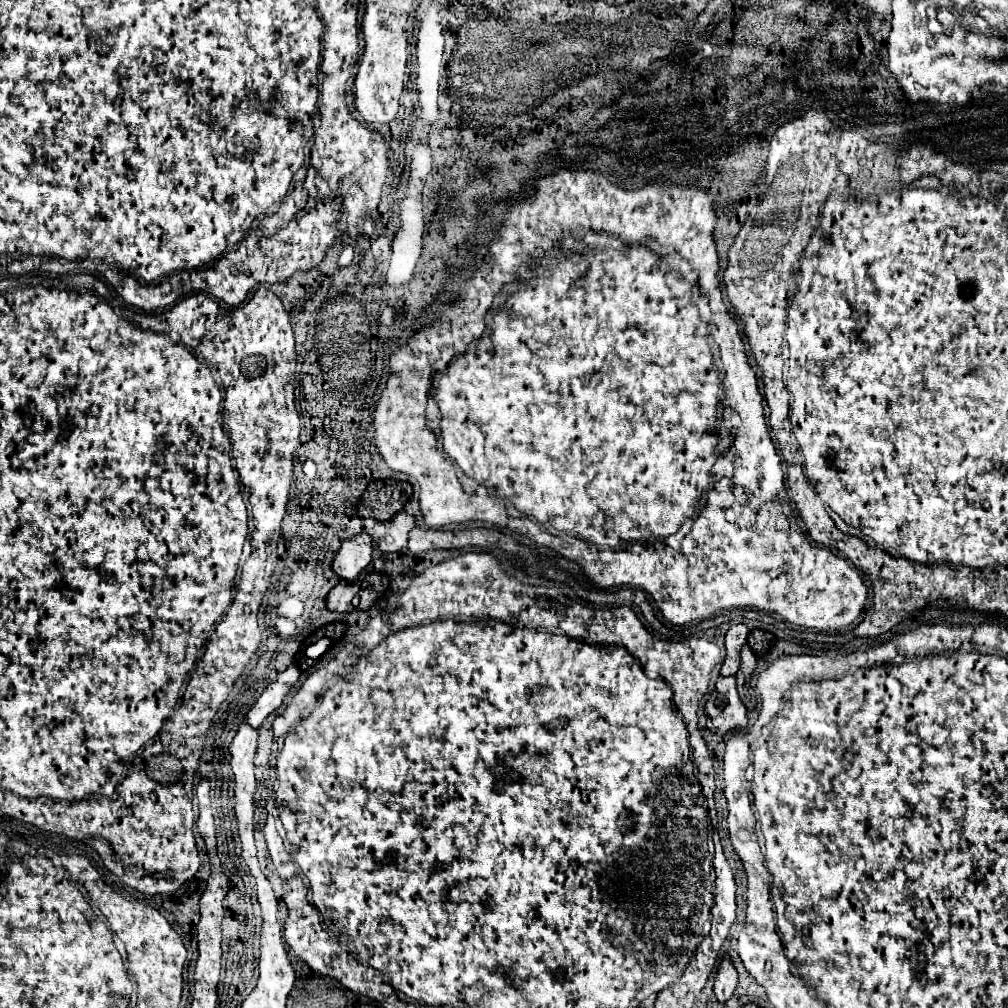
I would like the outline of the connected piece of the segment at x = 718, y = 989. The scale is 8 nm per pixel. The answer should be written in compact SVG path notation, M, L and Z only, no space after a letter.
M725 956L719 964L719 972L715 976L715 996L719 1002L725 1002L733 996L737 986L737 970L733 968L733 962L729 956Z

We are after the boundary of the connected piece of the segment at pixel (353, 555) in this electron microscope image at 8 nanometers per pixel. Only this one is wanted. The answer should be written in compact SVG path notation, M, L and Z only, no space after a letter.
M357 534L355 538L341 542L341 548L335 552L331 568L339 578L353 582L371 562L371 552L373 552L371 536Z

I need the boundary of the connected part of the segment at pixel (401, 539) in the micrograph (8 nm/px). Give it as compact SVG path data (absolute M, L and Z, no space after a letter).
M399 512L397 516L391 518L385 536L381 536L377 542L377 548L381 552L397 552L405 548L411 528L415 528L415 518L407 512Z

